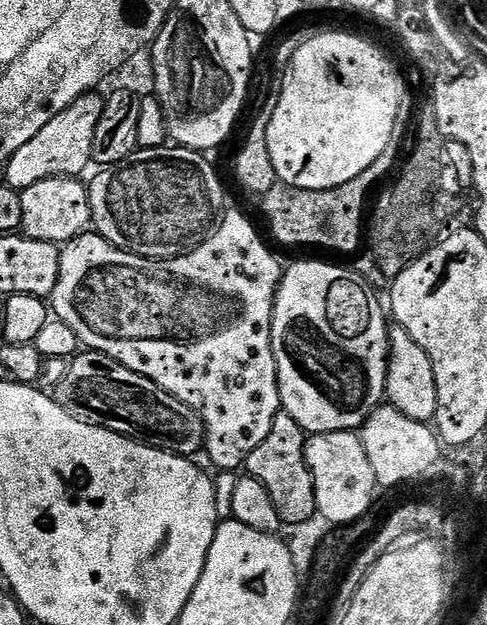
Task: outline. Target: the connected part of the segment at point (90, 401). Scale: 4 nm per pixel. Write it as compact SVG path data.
M84 350L68 362L61 385L53 388L53 398L69 417L127 435L150 447L188 457L204 450L207 431L195 408L177 401L177 397L165 393L141 373L133 373L133 369L99 351Z

